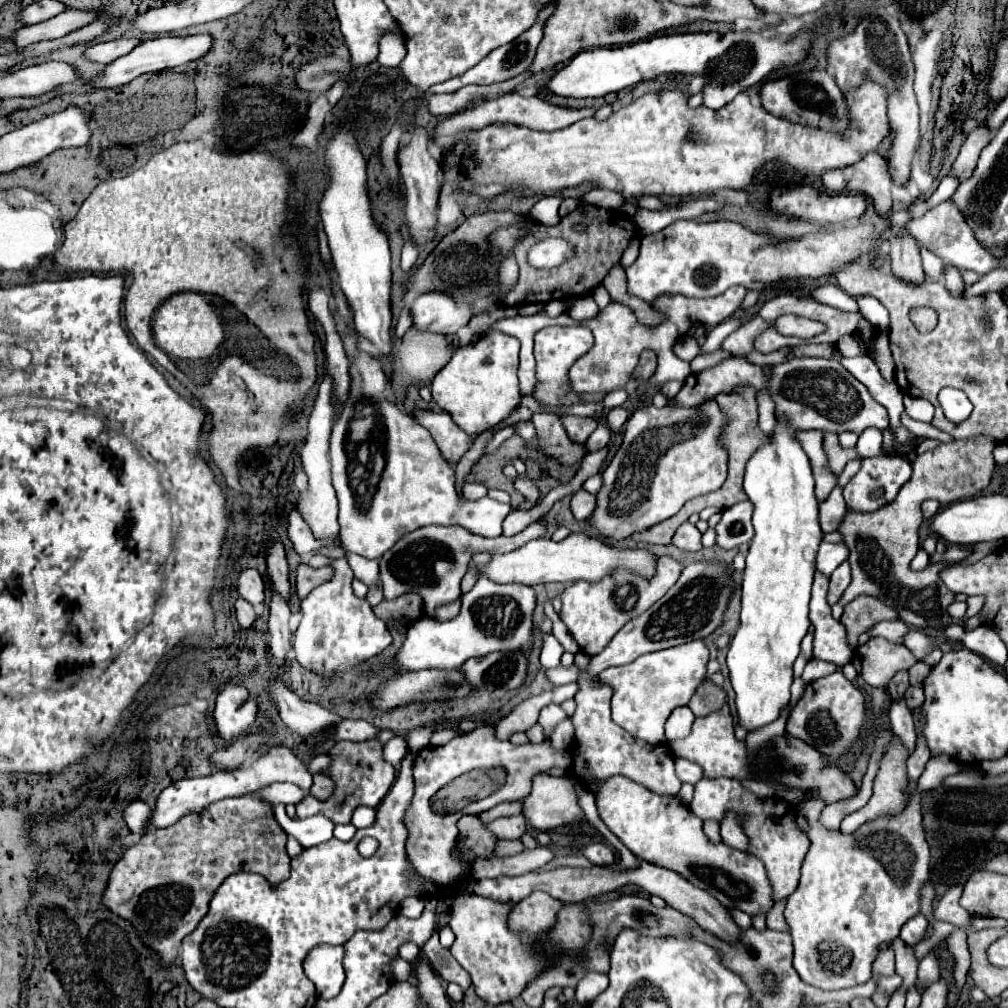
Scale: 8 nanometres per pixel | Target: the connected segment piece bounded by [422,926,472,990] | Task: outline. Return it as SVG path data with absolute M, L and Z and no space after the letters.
M434 926L434 932L432 936L428 938L428 942L422 946L422 954L426 956L426 960L430 962L430 966L434 968L434 972L446 980L446 982L456 982L460 984L464 990L472 984L470 982L470 976L464 972L464 968L456 962L456 958L452 958L450 950L444 948L440 942L438 942L438 930Z

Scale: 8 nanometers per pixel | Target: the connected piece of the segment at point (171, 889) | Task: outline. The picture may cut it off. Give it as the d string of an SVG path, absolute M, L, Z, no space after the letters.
M260 796L224 798L202 812L186 814L168 828L142 836L114 866L104 904L138 926L142 942L158 952L168 966L176 960L184 936L206 916L208 902L220 882L232 872L256 872L270 884L290 876L286 832L274 820L270 804Z

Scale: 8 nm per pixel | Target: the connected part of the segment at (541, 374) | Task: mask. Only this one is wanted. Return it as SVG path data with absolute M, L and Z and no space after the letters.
M574 326L574 328L544 328L536 334L536 386L534 392L530 394L536 402L566 410L572 404L580 404L578 394L572 390L570 380L568 380L568 368L574 364L574 360L590 350L592 344L592 332L584 326Z

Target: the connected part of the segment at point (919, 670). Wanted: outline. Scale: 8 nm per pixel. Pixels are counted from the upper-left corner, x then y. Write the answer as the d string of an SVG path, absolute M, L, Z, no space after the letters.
M916 662L916 664L908 670L908 674L910 674L910 684L922 688L926 676L930 676L930 670L932 670L932 666L928 666L928 664L924 664L924 662Z

